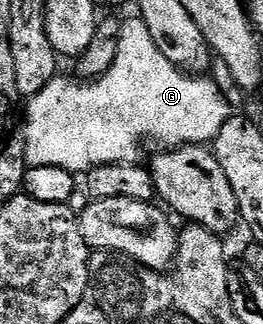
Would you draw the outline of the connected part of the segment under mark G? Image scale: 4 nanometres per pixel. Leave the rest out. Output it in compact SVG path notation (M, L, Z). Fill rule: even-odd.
M133 18L134 20L123 19L121 21L121 32L119 34L119 49L116 50L115 61L112 62L111 68L100 76L98 79L87 79L83 82L78 78L69 80L65 74L55 76L52 82L48 82L48 86L44 86L44 90L40 90L40 94L29 97L28 103L24 108L24 131L26 134L26 163L29 167L36 166L60 166L64 170L75 174L85 174L91 168L98 164L132 164L139 159L138 151L142 148L142 143L146 139L155 140L156 143L162 144L163 149L181 148L187 144L197 144L199 146L209 145L220 134L220 130L224 126L224 122L228 122L232 115L230 109L230 100L222 93L222 88L211 77L206 74L191 74L182 71L172 62L168 62L168 58L164 58L164 54L160 54L160 50L156 50L156 42L152 42L152 34L148 34L148 26L144 26L141 18Z

